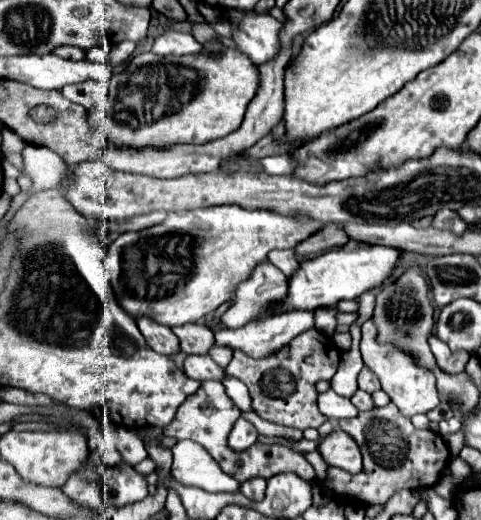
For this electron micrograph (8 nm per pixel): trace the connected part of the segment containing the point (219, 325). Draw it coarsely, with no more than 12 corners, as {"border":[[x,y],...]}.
{"border":[[230,304],[222,306],[206,320],[206,326],[214,332],[226,330],[222,316]]}

